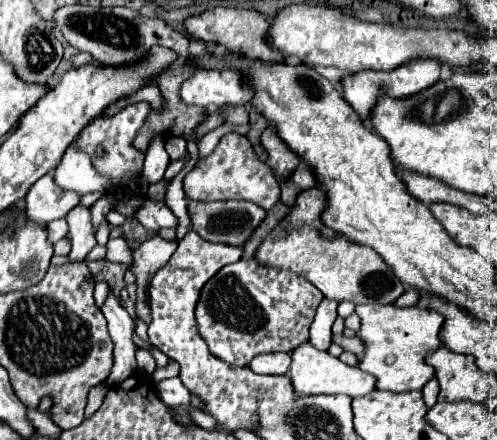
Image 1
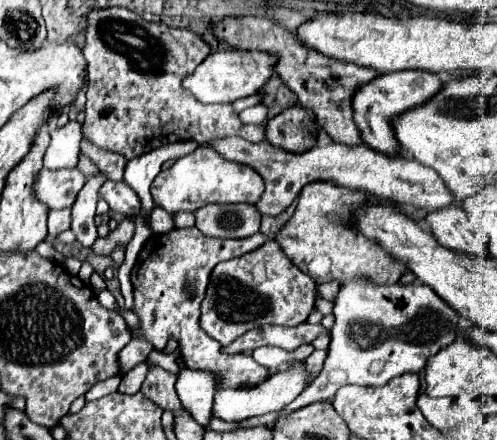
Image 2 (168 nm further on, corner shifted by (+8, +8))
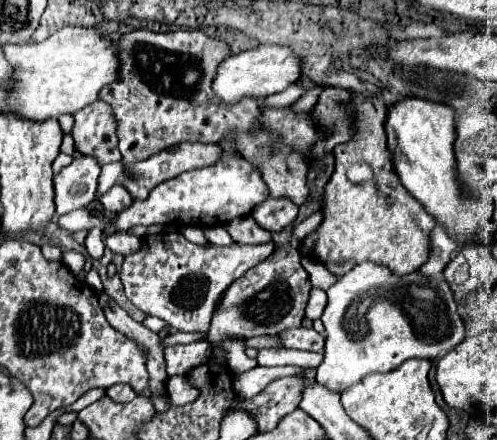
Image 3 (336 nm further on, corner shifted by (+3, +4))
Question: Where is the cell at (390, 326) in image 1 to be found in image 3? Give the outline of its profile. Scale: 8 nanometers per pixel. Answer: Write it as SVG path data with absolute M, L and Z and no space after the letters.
M361 262L351 272L341 276L333 288L327 290L329 302L321 316L325 324L325 358L317 368L317 382L333 392L351 388L363 376L373 372L391 372L399 364L411 358L435 360L441 354L453 350L467 334L463 318L455 308L453 292L441 276L421 276L419 272L407 276L395 276L385 266L373 262Z

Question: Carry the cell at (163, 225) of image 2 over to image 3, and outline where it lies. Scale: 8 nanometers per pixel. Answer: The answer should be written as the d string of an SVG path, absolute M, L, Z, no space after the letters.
M185 226L185 228L179 228L179 234L183 234L187 240L195 242L195 244L209 244L201 232L199 226Z

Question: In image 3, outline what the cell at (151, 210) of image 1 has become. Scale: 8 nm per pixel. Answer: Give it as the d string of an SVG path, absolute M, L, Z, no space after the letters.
M115 184L107 194L101 196L101 206L103 206L107 212L119 214L121 210L129 208L129 204L133 204L133 198L129 196L129 192L127 192L121 184Z

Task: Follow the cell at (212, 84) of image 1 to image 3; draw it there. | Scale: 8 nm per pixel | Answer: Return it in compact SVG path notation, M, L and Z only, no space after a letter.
M261 44L257 48L233 54L225 58L217 66L217 76L213 80L213 92L219 96L219 100L225 100L227 104L233 104L245 96L249 98L267 98L269 94L283 92L289 84L293 84L301 76L299 58L285 46L275 44Z

